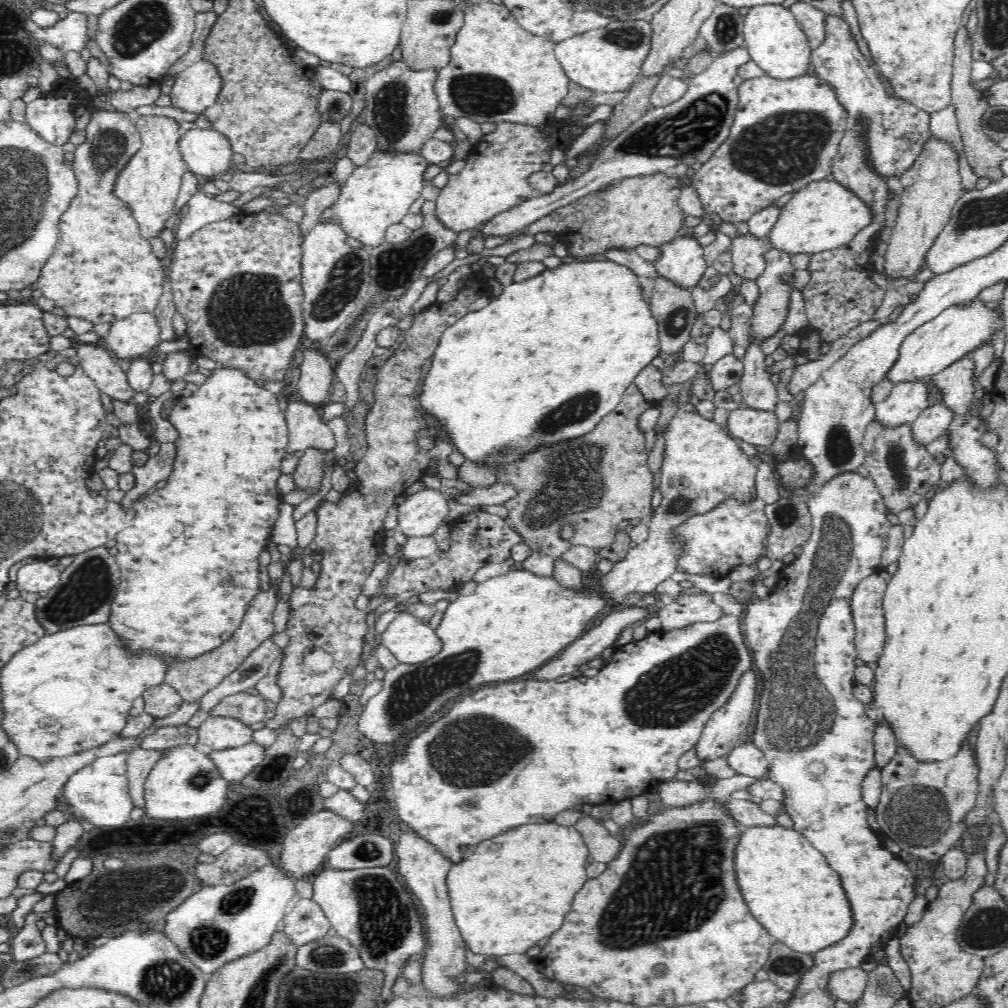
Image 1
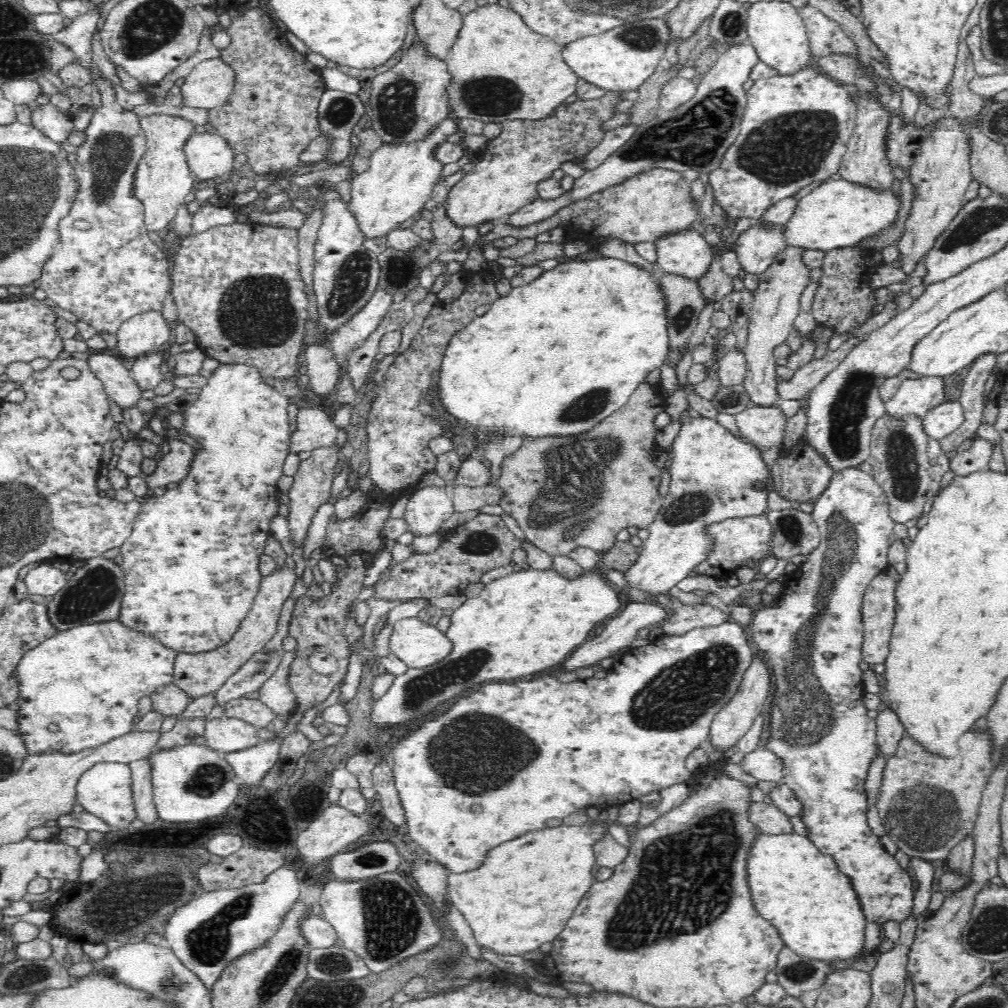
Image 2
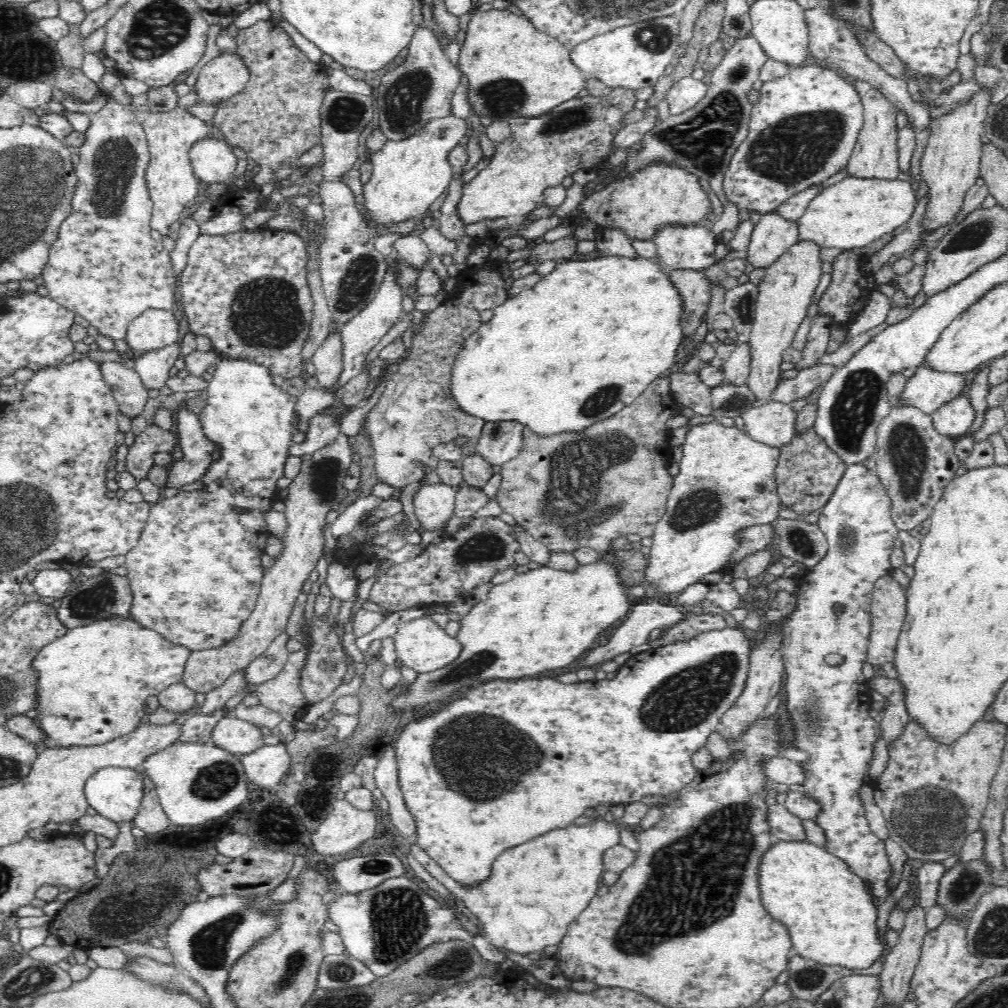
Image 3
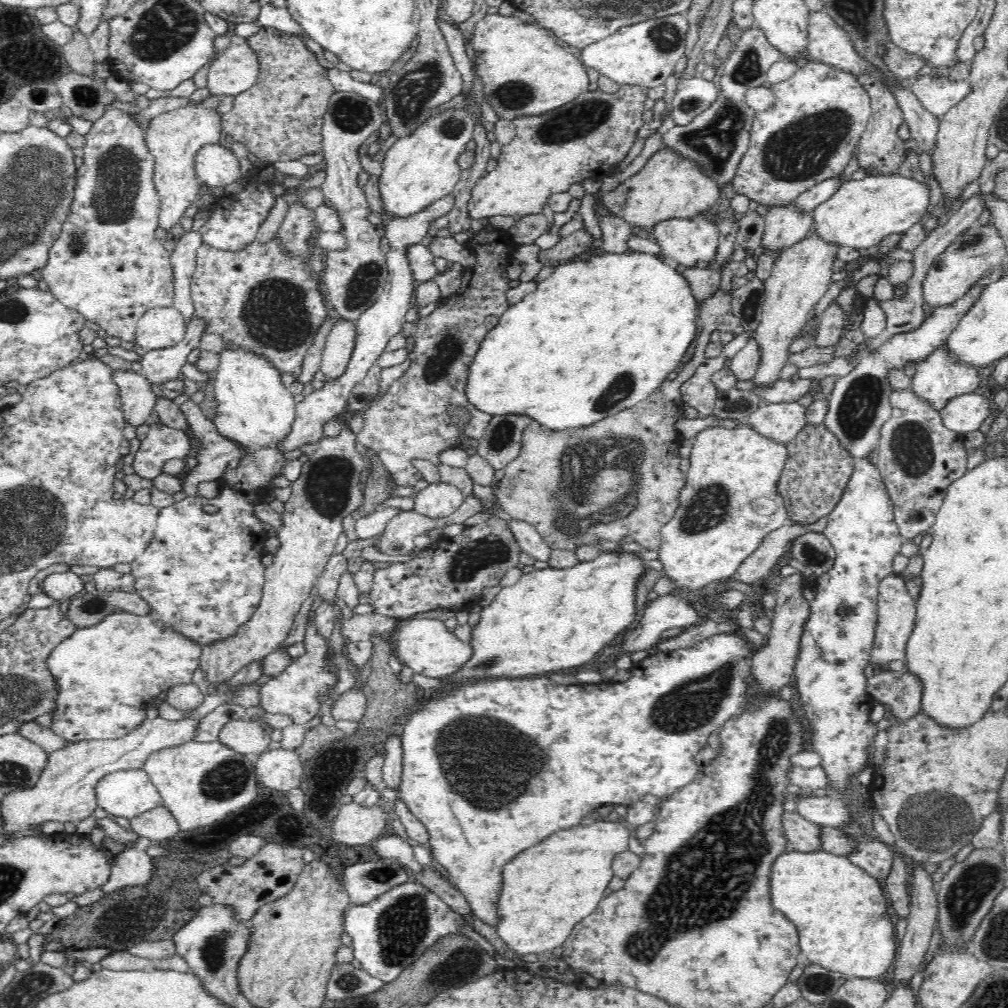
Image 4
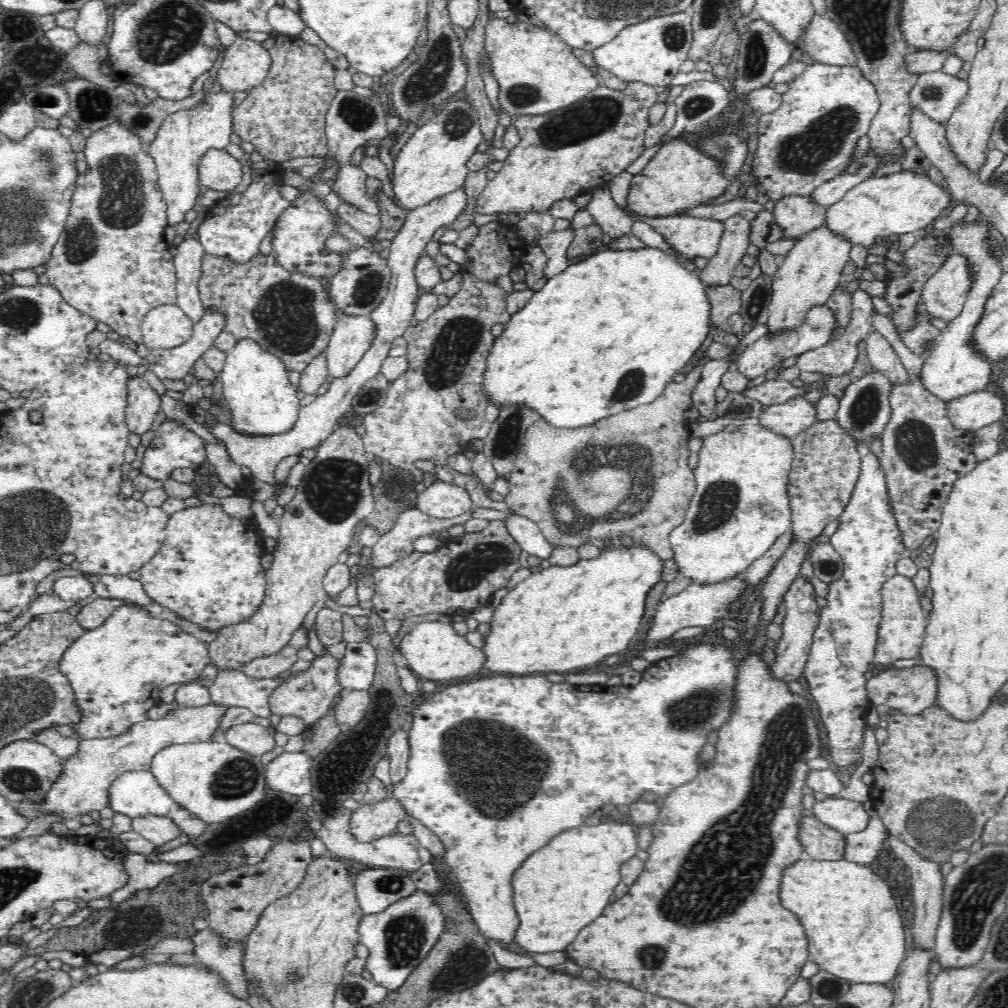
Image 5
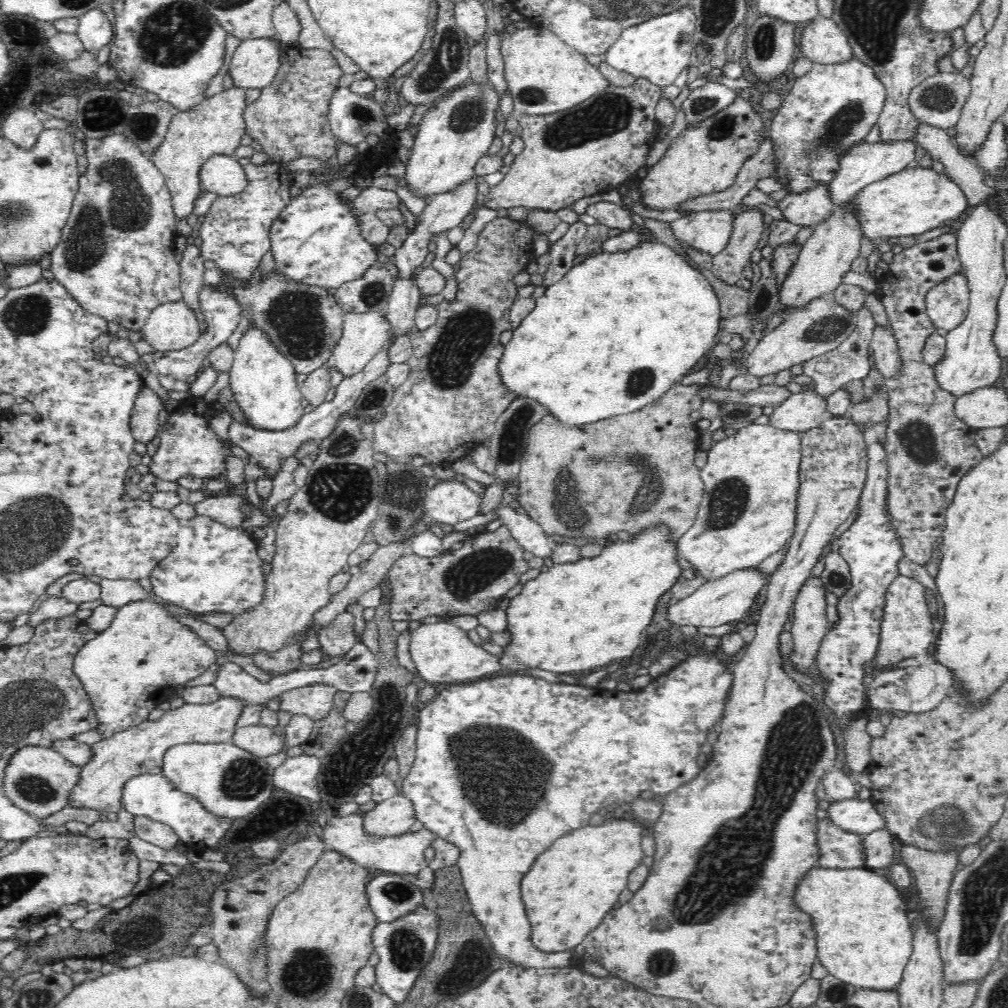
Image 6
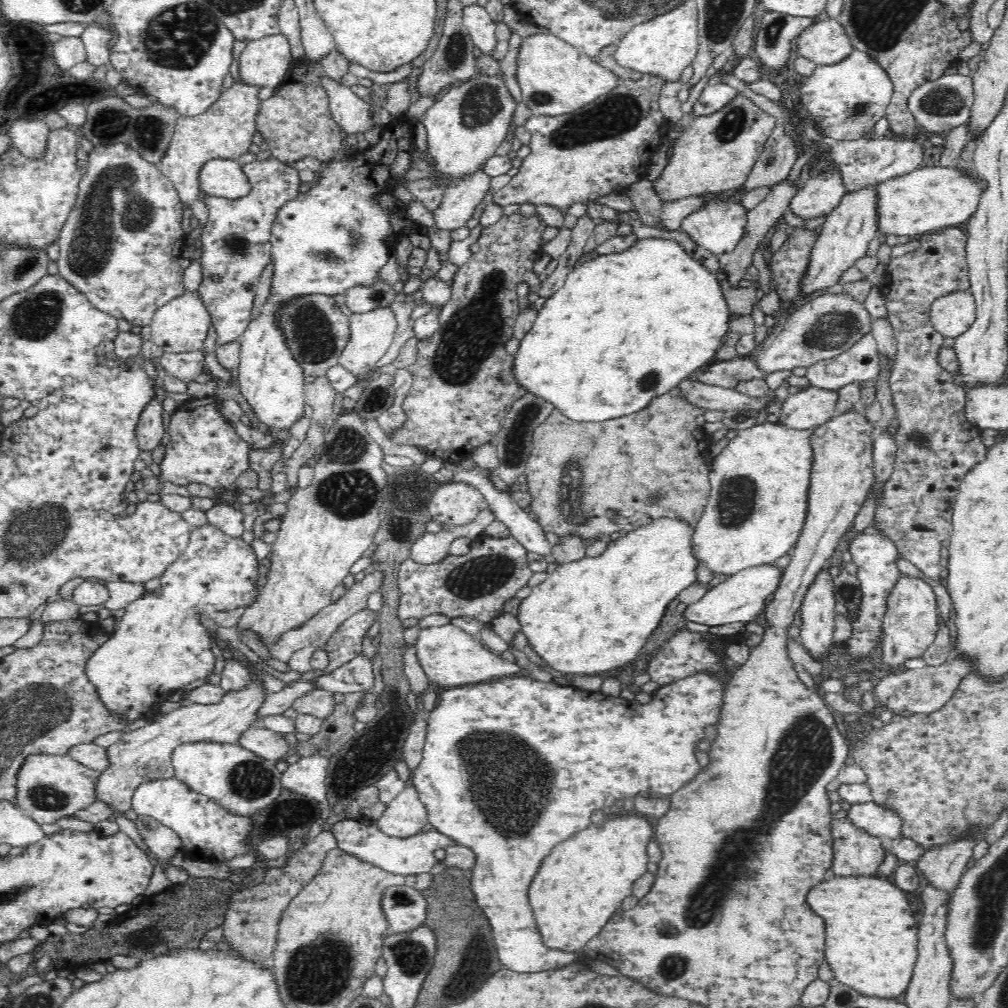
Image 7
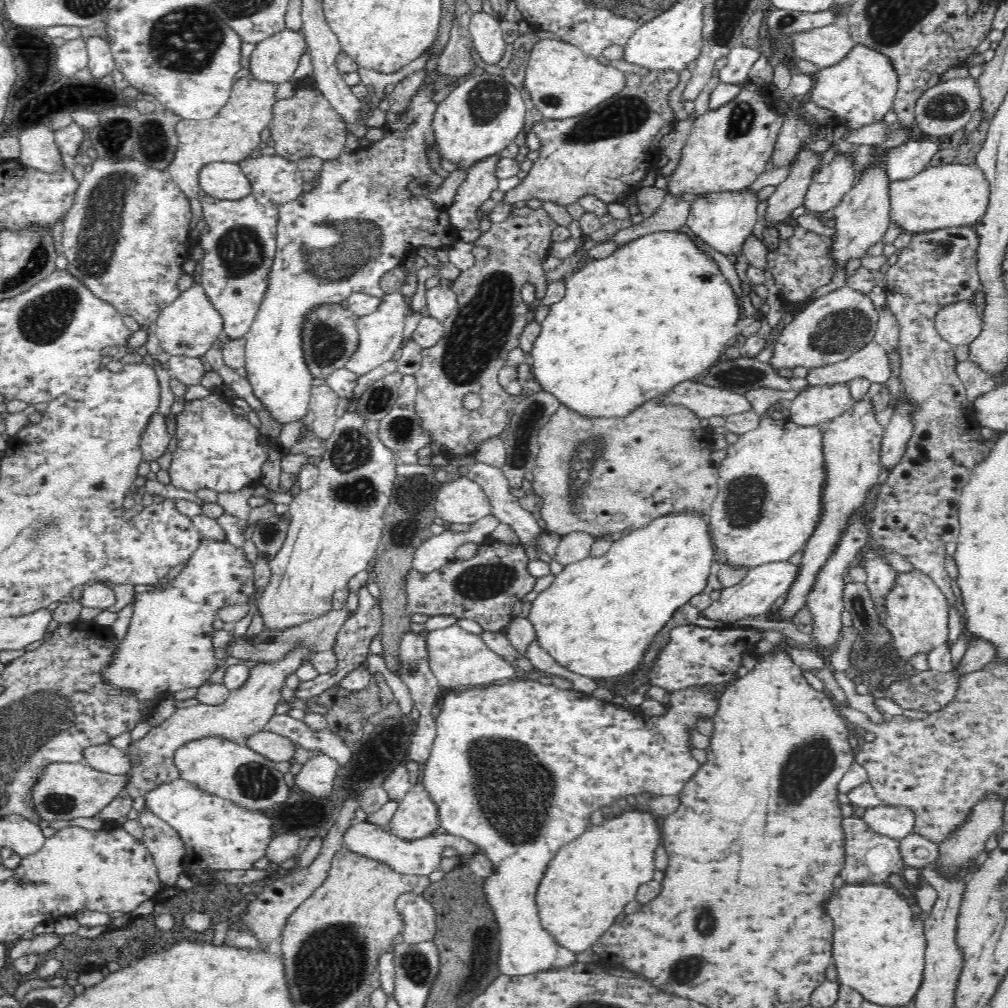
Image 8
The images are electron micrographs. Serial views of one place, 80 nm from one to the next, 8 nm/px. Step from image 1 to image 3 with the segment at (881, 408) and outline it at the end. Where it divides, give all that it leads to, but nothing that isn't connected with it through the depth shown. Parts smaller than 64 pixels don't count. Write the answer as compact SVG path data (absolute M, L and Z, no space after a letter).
M922 363L915 369L914 376L905 382L902 392L891 399L891 406L893 408L911 406L924 414L932 414L949 400L960 396L960 392L965 390L966 386L964 373L934 372L927 370Z

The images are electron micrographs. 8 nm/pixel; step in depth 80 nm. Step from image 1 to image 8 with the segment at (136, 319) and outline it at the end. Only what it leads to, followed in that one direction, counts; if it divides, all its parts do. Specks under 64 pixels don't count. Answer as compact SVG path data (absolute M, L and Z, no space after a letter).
M200 283L193 284L158 312L153 335L168 354L201 357L216 338L222 337L221 318L213 310Z

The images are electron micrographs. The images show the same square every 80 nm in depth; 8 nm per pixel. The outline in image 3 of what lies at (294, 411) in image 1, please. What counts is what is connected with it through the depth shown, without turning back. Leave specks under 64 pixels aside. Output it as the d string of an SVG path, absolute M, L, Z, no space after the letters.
M324 412L313 414L305 420L305 432L303 433L302 442L293 442L290 445L289 455L301 457L332 444L341 434L339 418L326 415Z

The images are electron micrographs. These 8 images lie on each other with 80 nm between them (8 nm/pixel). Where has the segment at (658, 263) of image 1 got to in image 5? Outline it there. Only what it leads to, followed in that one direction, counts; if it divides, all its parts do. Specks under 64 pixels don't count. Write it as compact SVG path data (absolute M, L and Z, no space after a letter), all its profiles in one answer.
M627 214L633 223L640 221L650 225L666 244L672 246L673 255L687 265L696 258L712 259L718 252L718 245L724 225L714 219L692 216L672 216L668 218L636 218Z

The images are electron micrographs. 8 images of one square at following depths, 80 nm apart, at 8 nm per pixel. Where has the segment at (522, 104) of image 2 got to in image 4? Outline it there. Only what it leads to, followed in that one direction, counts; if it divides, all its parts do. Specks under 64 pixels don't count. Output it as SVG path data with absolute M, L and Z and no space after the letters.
M487 13L474 24L472 32L472 72L480 84L480 101L488 104L500 120L512 120L522 115L538 116L554 110L578 95L589 92L590 81L585 66L566 47L560 46L556 38L538 23L523 22L516 16Z

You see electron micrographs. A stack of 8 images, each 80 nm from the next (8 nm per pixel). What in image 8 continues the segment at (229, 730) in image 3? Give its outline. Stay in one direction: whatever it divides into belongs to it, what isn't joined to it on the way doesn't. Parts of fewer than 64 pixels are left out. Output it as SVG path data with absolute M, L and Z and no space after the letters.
M263 729L246 738L245 746L272 763L289 761L293 758L295 744L290 739Z

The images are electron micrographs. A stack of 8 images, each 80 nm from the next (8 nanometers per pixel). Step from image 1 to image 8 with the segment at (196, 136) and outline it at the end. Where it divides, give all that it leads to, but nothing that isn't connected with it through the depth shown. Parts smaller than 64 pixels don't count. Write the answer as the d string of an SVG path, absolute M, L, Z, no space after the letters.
M214 161L199 174L199 188L220 200L241 200L251 193L251 182L238 163Z

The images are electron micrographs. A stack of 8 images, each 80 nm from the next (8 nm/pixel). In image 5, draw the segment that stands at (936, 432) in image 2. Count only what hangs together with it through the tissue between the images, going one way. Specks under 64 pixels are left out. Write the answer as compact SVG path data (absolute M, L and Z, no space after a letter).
M987 390L959 396L946 405L951 426L969 434L992 422L1007 419L1004 401L997 393Z

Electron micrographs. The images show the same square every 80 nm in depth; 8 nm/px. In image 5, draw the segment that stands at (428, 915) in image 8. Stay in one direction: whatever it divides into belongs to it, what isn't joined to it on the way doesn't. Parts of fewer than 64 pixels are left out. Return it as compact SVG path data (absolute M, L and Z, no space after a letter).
M363 866L352 881L357 905L364 913L381 911L400 895L411 893L418 885L408 872L393 867Z

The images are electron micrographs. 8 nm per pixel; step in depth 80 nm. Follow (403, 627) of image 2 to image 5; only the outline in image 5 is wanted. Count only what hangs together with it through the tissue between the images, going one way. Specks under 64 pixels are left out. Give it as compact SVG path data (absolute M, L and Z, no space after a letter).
M426 621L415 624L400 640L400 654L406 658L408 666L427 681L450 681L468 677L482 670L483 654L471 645L466 637L458 635L451 623Z

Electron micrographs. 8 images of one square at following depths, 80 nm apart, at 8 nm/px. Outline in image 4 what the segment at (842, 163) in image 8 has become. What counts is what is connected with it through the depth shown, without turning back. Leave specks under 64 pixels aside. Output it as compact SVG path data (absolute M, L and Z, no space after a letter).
M792 204L772 208L764 216L760 248L764 256L777 258L786 248L801 242L811 232L810 215L800 214Z

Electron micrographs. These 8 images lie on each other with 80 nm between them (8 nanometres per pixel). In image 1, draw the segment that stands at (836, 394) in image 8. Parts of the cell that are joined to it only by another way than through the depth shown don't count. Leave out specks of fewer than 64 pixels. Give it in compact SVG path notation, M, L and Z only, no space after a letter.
M746 406L728 412L724 429L732 440L744 440L753 446L770 446L778 432L773 412L762 412Z

